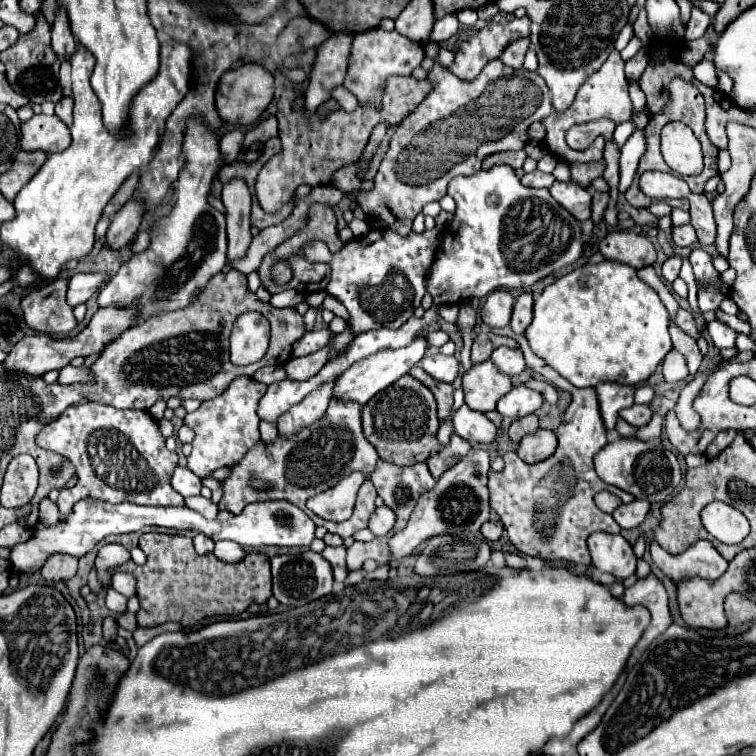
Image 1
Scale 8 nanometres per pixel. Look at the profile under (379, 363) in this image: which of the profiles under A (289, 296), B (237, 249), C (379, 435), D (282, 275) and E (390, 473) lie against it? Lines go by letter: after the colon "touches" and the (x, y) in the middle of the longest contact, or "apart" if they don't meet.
A: apart
B: apart
C: touches (385, 389)
D: apart
E: apart

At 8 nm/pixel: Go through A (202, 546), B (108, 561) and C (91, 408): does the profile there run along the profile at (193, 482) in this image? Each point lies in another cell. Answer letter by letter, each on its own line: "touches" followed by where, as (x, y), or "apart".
A: apart
B: apart
C: touches (172, 486)

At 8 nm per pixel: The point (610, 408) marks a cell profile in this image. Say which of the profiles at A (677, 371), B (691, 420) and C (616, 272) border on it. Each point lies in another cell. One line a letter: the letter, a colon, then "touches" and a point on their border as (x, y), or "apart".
A: apart
B: apart
C: touches (616, 383)

